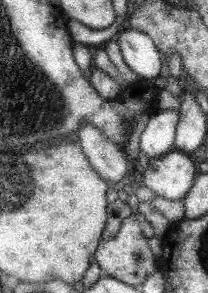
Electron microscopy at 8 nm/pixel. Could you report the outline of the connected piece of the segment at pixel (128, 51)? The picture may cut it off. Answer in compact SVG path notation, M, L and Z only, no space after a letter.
M129 29L119 32L115 39L124 63L143 80L159 77L164 57L153 41L142 32Z

